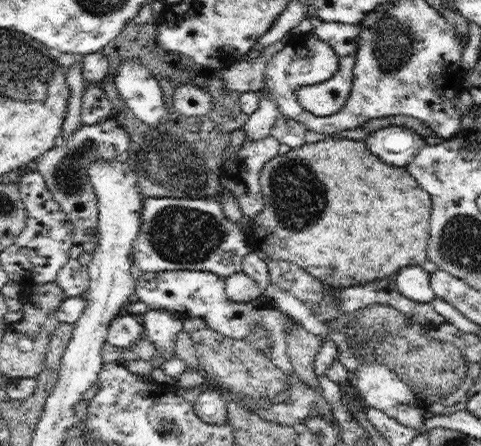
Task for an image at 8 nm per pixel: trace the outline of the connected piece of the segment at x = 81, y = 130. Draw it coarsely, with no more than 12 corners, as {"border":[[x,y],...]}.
{"border":[[108,118],[79,127],[37,161],[75,243],[55,282],[85,296],[98,243],[88,166],[127,161],[130,134]]}

